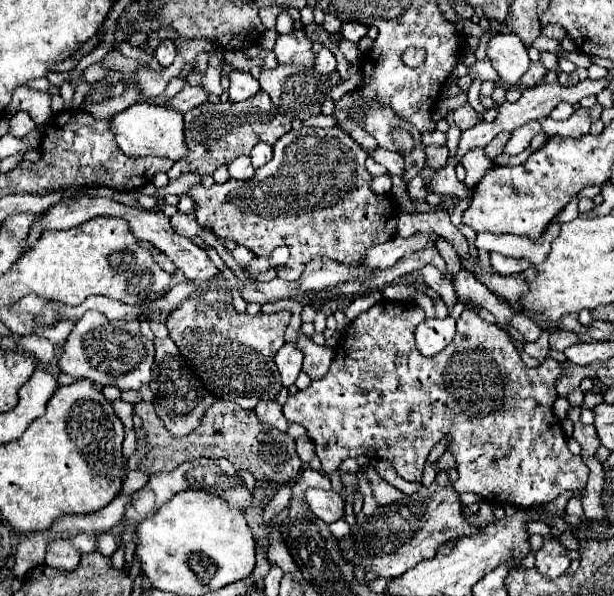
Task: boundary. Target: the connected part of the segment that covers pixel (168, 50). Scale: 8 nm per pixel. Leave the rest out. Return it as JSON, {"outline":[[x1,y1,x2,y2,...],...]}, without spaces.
{"outline":[[161,41,161,45,155,51,155,59,161,63,161,67,169,67,175,57,175,43,173,41]]}

